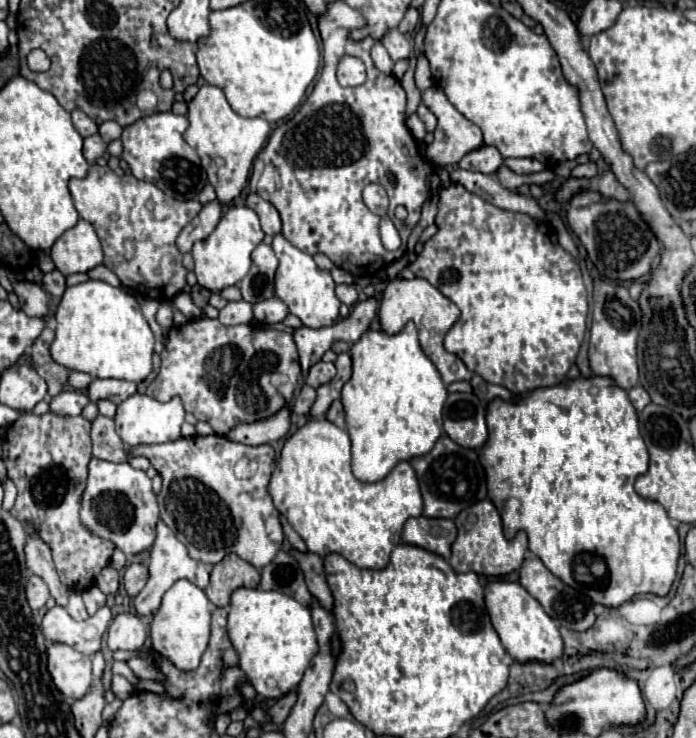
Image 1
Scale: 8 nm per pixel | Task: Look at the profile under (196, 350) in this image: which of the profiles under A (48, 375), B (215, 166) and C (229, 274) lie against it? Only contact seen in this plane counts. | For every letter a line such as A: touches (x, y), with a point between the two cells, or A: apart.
A: apart
B: apart
C: apart

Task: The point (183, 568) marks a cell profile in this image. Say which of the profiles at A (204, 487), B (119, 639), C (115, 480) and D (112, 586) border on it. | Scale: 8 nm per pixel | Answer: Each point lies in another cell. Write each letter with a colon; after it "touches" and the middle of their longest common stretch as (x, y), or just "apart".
A: touches (187, 548)
B: touches (138, 614)
C: touches (155, 535)
D: apart

